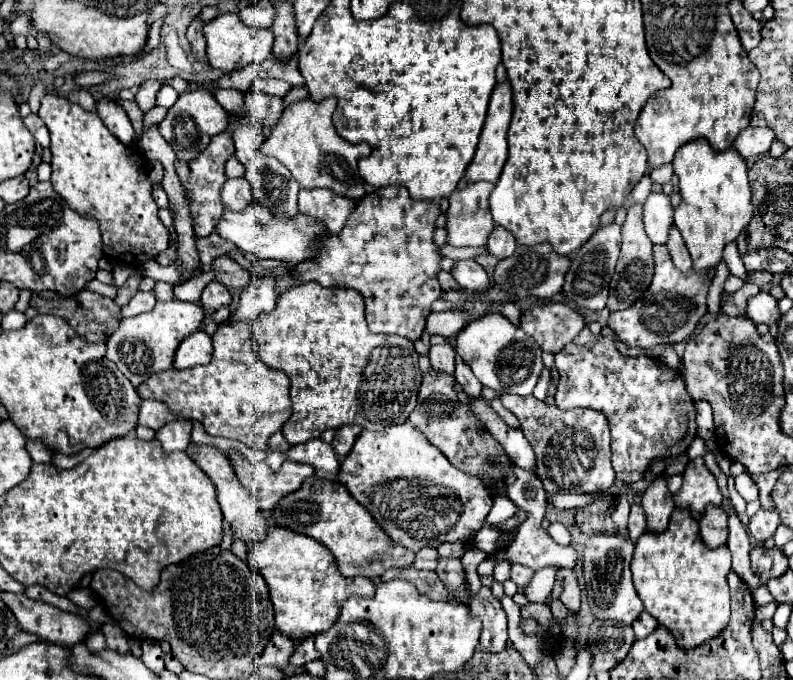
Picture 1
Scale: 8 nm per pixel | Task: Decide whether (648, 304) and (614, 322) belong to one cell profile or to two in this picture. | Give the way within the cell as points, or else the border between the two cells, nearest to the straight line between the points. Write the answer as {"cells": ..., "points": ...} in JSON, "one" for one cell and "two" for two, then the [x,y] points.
{"cells":"one","points":[[623,325]]}

